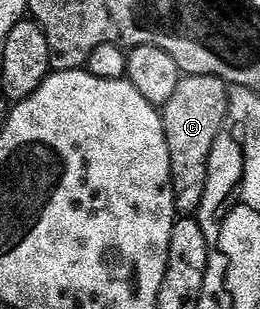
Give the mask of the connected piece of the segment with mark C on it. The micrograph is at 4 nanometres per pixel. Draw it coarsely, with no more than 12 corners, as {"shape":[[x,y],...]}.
{"shape":[[189,74],[162,108],[177,215],[199,211],[229,83]]}

